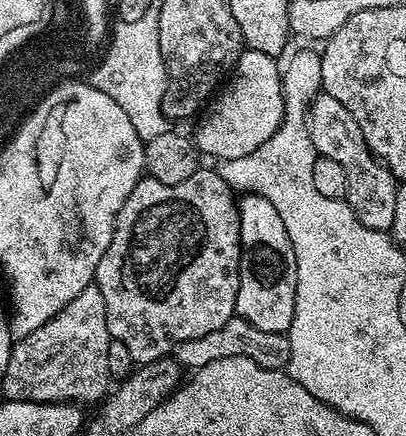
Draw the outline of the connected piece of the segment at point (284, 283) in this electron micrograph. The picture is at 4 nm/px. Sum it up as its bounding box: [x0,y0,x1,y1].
[236,194,297,333]

